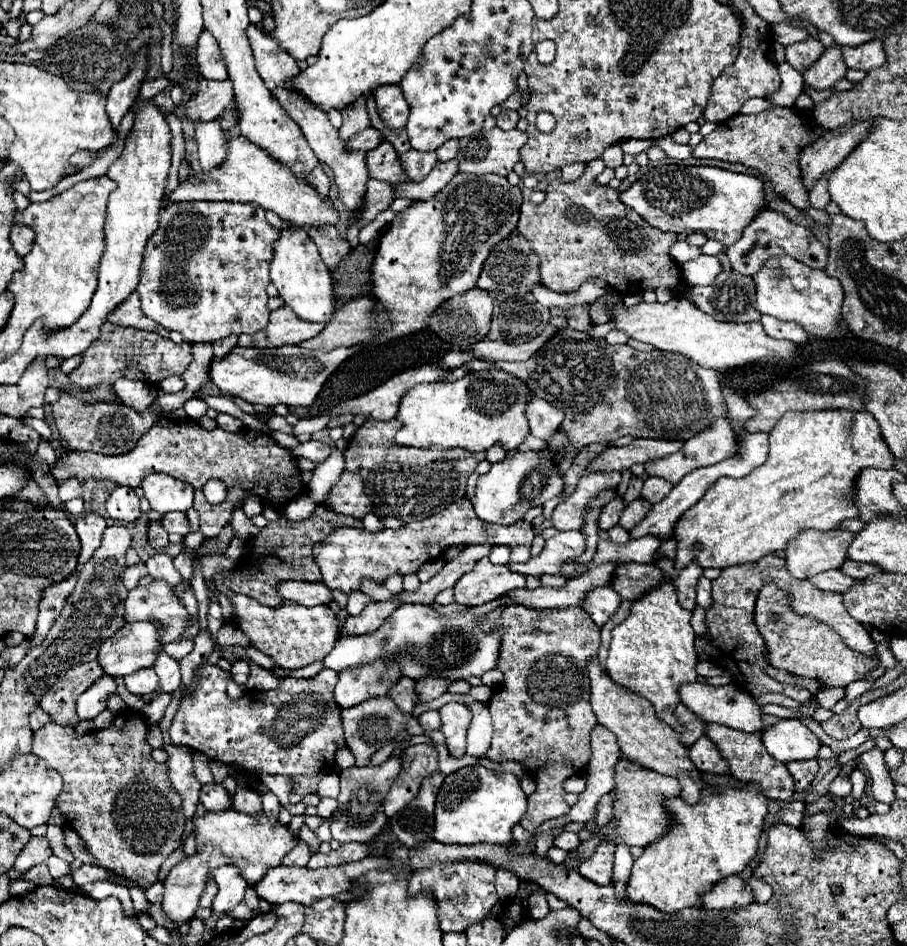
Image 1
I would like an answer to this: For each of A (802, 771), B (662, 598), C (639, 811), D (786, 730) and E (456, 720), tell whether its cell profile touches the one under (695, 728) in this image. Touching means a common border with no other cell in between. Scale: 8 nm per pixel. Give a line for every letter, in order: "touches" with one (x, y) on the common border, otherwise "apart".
A: apart
B: touches (676, 718)
C: apart
D: apart
E: apart

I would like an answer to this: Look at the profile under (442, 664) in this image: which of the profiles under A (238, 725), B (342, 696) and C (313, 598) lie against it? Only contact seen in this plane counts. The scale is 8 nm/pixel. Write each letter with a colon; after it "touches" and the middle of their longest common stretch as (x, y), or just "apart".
A: touches (331, 669)
B: touches (372, 662)
C: apart

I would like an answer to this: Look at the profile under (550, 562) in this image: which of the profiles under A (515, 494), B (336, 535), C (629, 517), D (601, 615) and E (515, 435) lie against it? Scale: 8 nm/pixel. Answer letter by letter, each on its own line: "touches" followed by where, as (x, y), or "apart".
A: apart
B: touches (522, 562)
C: apart
D: apart
E: apart

